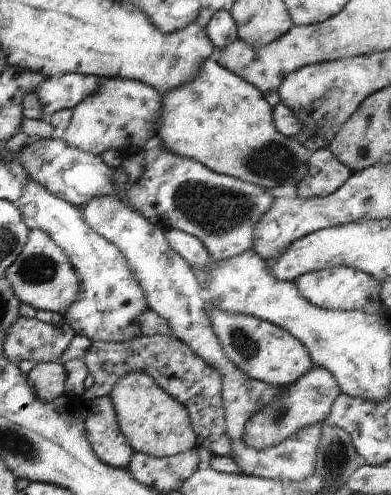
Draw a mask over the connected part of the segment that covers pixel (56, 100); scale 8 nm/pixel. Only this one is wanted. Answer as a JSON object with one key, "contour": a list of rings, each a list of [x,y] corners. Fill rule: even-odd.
{"contour":[[[64,73],[44,79],[34,92],[43,110],[42,120],[59,110],[72,110],[82,99],[97,92],[97,75]]]}

